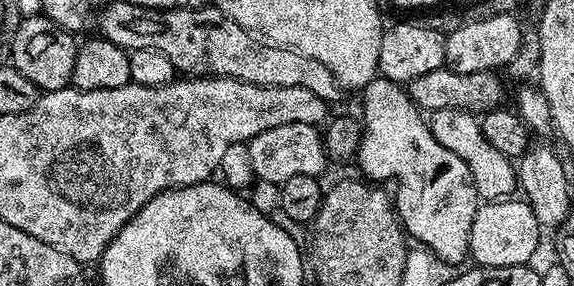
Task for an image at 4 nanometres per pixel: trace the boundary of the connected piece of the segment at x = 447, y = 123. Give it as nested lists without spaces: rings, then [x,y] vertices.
[[[443,109],[431,113],[427,123],[434,139],[438,139],[442,147],[454,151],[466,163],[472,183],[481,198],[508,199],[515,194],[512,192],[517,192],[517,166],[513,158],[502,155],[498,147],[490,147],[490,143],[486,143],[486,135],[480,126],[481,118],[477,114],[470,113],[467,109]]]

